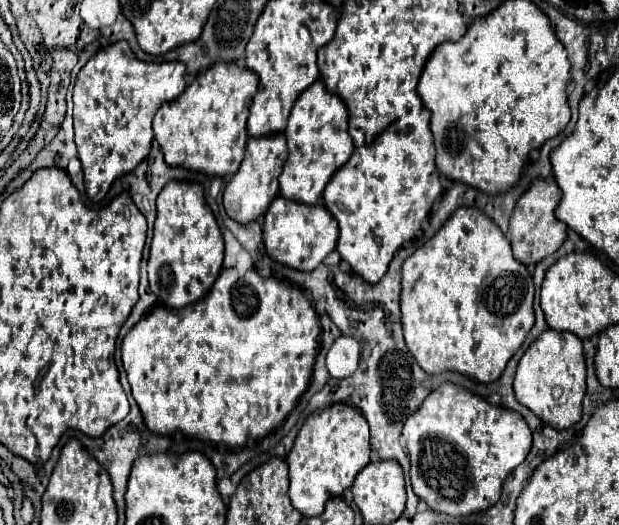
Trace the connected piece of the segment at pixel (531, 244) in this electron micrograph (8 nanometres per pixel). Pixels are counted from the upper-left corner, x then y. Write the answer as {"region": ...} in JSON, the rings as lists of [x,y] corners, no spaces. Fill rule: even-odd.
{"region":[[[538,178],[518,200],[518,204],[510,216],[510,242],[512,242],[512,252],[514,252],[516,260],[520,260],[522,264],[526,264],[526,266],[538,264],[540,260],[554,254],[564,244],[568,226],[554,216],[554,210],[560,204],[560,198],[562,198],[562,192],[554,182],[546,182],[546,180]]]}

